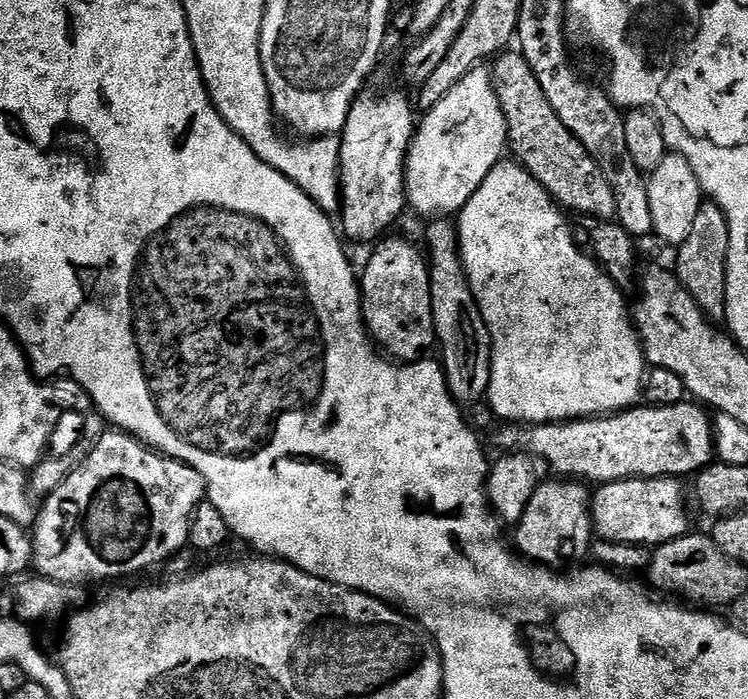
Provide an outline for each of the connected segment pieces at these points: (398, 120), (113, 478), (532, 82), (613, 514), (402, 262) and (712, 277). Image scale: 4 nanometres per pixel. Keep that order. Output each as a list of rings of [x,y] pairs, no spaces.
[[[365,90],[352,103],[344,131],[339,133],[342,232],[347,239],[375,241],[406,212],[404,166],[417,127],[412,104],[400,92]]]
[[[119,430],[105,431],[90,450],[86,460],[73,473],[70,473],[60,486],[43,497],[36,513],[34,527],[30,532],[33,543],[32,564],[39,575],[51,580],[57,580],[63,584],[84,586],[87,585],[87,580],[116,580],[119,576],[136,576],[139,572],[144,572],[147,568],[152,568],[155,564],[160,564],[163,560],[170,559],[175,552],[180,552],[183,548],[186,548],[188,531],[190,530],[190,518],[194,509],[200,504],[201,500],[205,499],[205,496],[204,479],[202,474],[198,474],[198,470],[186,466],[180,460],[171,460],[169,456],[149,448],[147,444],[137,440],[135,436],[127,432]]]
[[[508,50],[495,57],[495,64],[496,68],[491,69],[492,80],[508,123],[511,155],[552,195],[561,209],[580,216],[592,216],[596,220],[612,220],[616,203],[606,174],[602,174],[586,146],[566,130],[562,118],[554,114],[554,106],[550,106],[550,98],[546,98],[542,82],[538,82],[534,70],[530,70],[530,62],[526,62],[519,51]]]
[[[650,476],[611,480],[595,489],[592,497],[592,527],[597,537],[619,544],[659,546],[689,535],[688,500],[674,476]]]
[[[384,238],[368,256],[368,265],[359,277],[364,327],[368,335],[397,362],[419,360],[428,347],[437,343],[430,282],[432,274],[425,253],[408,240]]]
[[[705,202],[694,218],[694,227],[690,230],[690,238],[679,245],[674,271],[682,282],[682,286],[703,309],[709,321],[720,322],[727,317],[726,302],[726,270],[728,269],[728,251],[730,250],[730,226],[726,222],[726,214],[717,204]]]

